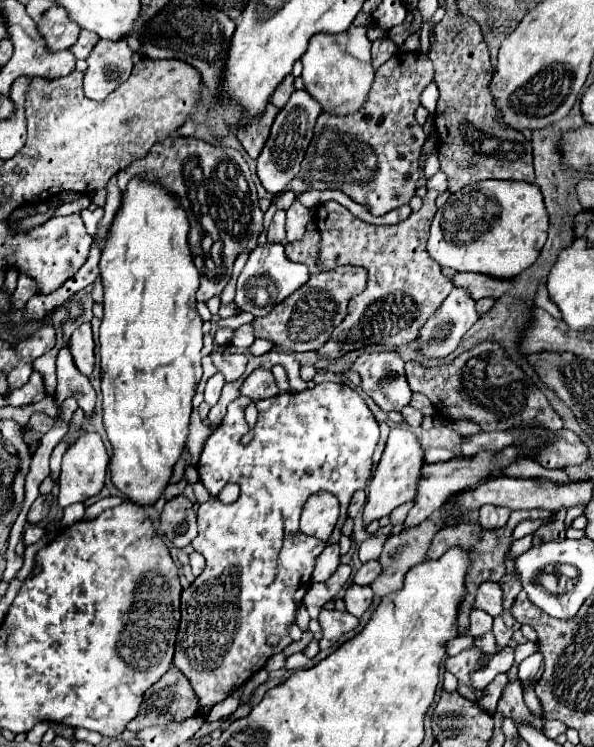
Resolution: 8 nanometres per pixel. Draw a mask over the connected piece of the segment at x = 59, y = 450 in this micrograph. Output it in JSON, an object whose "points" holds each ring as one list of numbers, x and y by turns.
{"points":[[62,439,57,447,51,453,50,456,50,476,59,476,61,471,61,462,63,454,65,453,68,446,68,439]]}

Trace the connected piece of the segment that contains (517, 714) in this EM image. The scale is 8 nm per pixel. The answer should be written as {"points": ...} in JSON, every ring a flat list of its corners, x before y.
{"points":[[511,681,503,689,497,711,501,711,505,717,511,717,513,721,531,721,531,725,535,725,537,729,543,727,543,721,537,719,535,715,531,715,531,711,527,709,527,705,523,701,523,689,521,689,519,681]]}

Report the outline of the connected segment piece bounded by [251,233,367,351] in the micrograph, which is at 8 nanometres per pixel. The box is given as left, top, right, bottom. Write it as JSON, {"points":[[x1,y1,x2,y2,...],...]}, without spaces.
{"points":[[305,233,299,241,293,241,285,247,285,253,291,257,291,261,307,265,311,275,303,287,299,287,291,297,287,297,287,301,275,305,275,309,269,315,253,319,251,327,255,331,255,337,269,339,275,347,281,347,285,351,315,351,323,347,323,341,329,341,333,329,339,325,339,321,343,321,351,297,365,291,367,269,357,265,339,265,331,271,321,269,319,245,319,233]]}

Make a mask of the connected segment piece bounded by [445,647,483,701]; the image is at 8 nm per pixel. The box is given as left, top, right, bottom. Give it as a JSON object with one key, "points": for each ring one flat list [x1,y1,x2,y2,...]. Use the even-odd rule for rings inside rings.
{"points":[[475,647,475,649,467,649,467,651,463,651,463,653,455,655,455,657,447,657,447,659,445,659,445,669,451,671,451,673,459,679,457,691,459,691,463,697,471,699,471,701,477,701,477,699,483,695,483,691,473,691,473,687,471,687,471,683,469,683,469,673,481,667,481,665,479,665,479,655,481,655,481,653,479,653,479,649]]}

